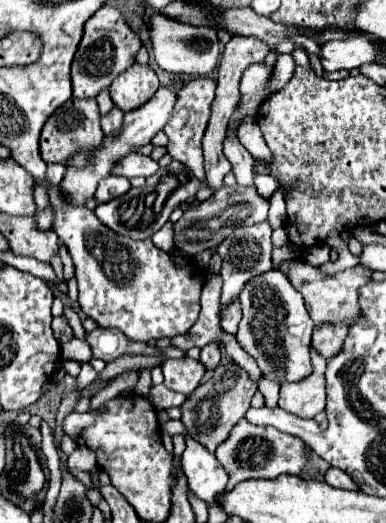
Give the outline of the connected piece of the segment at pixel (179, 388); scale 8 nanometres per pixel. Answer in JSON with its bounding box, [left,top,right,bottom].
[162,356,206,396]

